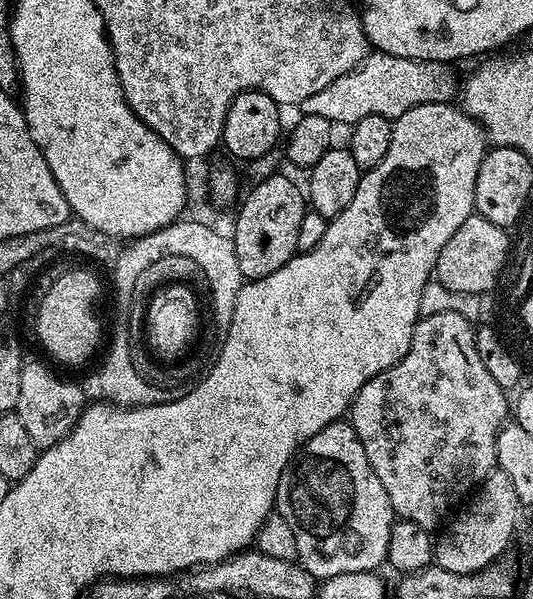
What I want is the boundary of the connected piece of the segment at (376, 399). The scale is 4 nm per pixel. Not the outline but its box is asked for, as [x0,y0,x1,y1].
[349,313,509,528]

